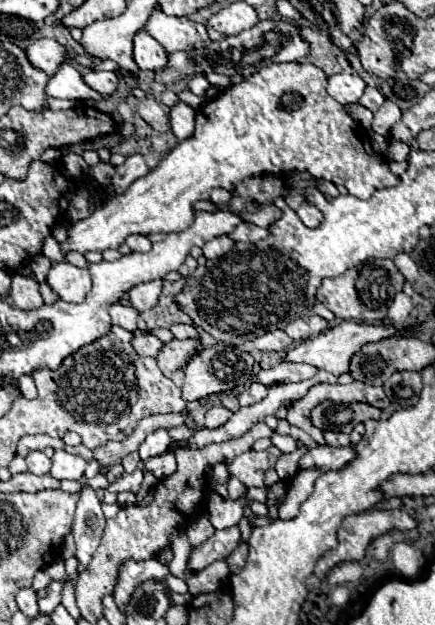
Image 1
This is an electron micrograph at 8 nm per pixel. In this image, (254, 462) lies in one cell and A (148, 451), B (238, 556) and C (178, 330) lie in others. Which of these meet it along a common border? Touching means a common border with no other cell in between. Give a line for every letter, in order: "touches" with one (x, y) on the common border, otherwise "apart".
A: apart
B: apart
C: apart

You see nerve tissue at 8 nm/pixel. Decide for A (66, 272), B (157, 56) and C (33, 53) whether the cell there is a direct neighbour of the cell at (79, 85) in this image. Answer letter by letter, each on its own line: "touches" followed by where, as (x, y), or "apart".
A: apart
B: apart
C: touches (59, 66)

